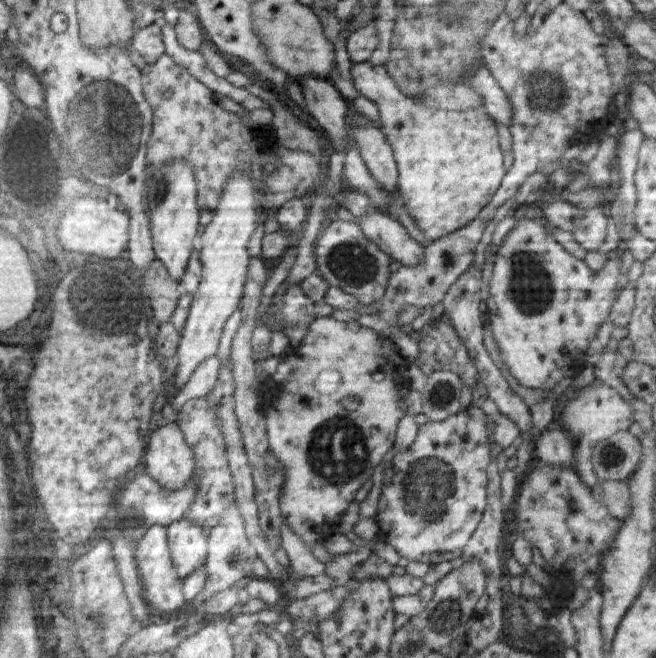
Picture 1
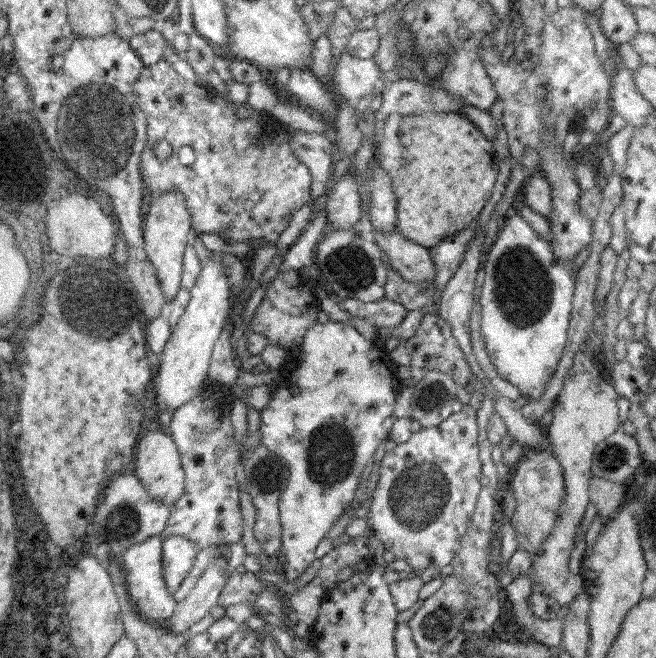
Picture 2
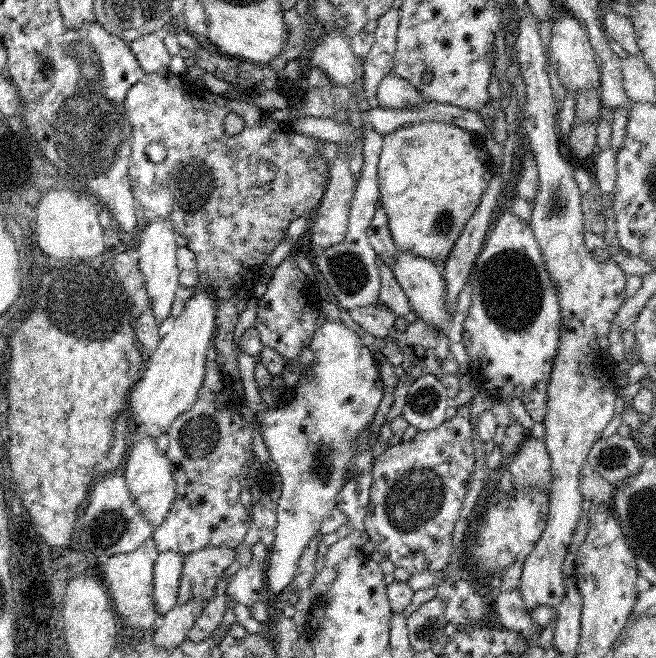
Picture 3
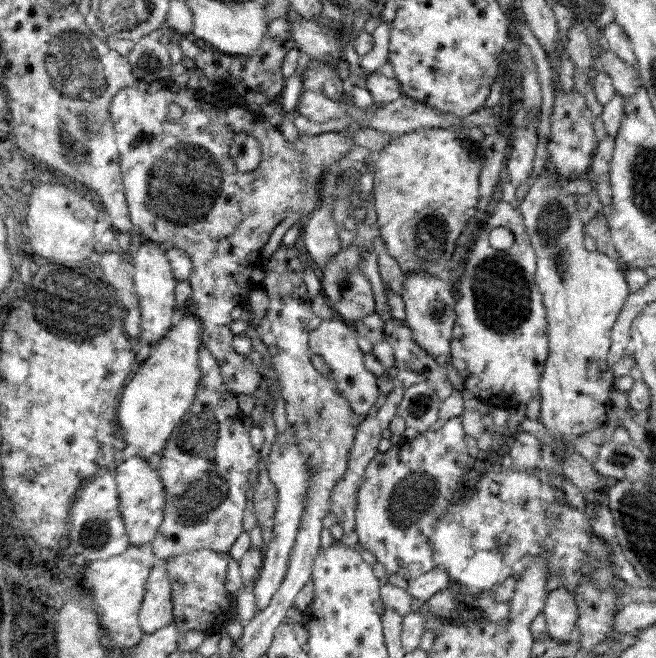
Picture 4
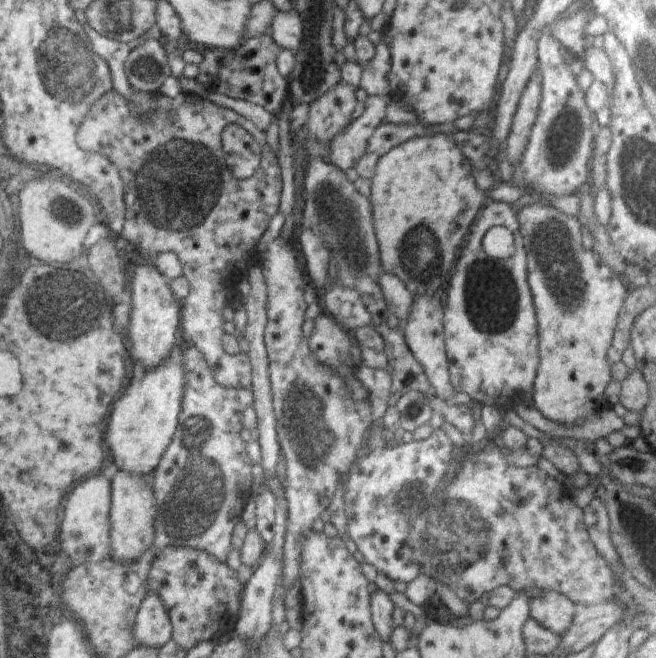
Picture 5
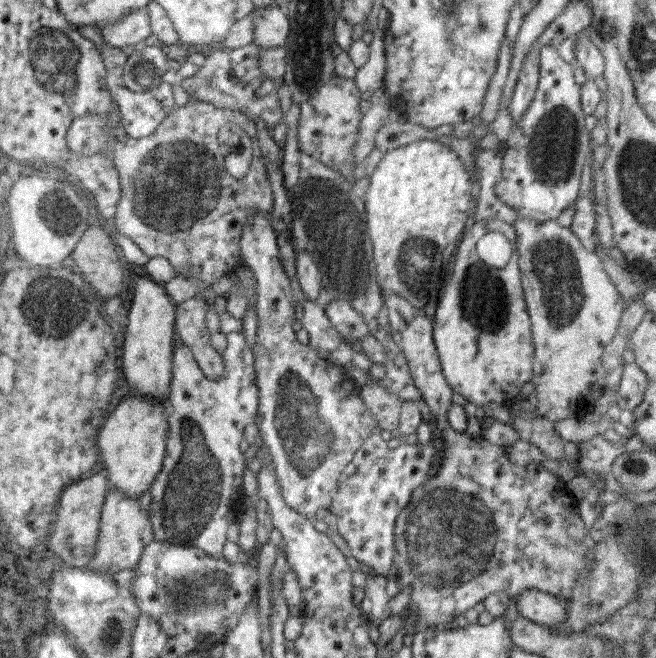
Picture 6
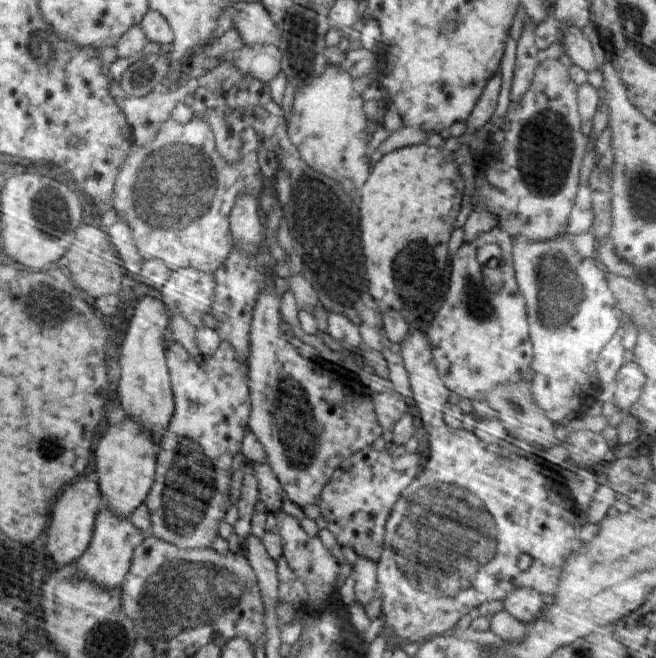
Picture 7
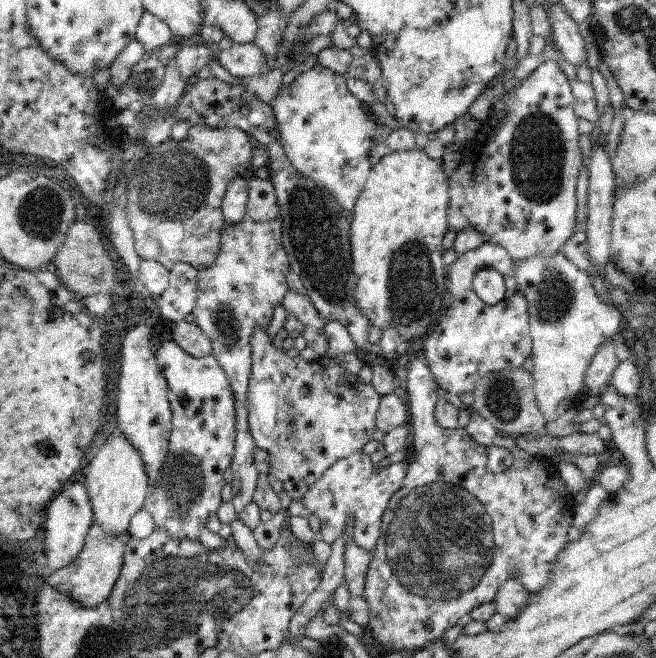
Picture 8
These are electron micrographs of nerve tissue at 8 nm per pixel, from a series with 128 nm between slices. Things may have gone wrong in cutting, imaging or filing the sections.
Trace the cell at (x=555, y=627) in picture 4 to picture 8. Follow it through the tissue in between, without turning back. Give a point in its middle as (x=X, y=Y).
(x=512, y=598)

